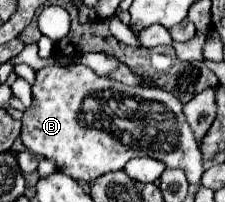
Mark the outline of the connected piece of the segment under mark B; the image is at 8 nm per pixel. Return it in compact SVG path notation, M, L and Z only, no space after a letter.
M59 63L47 65L37 71L33 83L33 105L25 109L21 117L21 141L37 157L53 159L57 169L65 171L75 181L93 181L101 175L121 171L125 163L133 157L155 157L167 167L179 167L185 171L189 183L199 185L203 175L201 151L195 141L195 135L183 115L183 103L171 93L145 87L129 87L107 77L99 77L93 69L75 63L63 67Z

